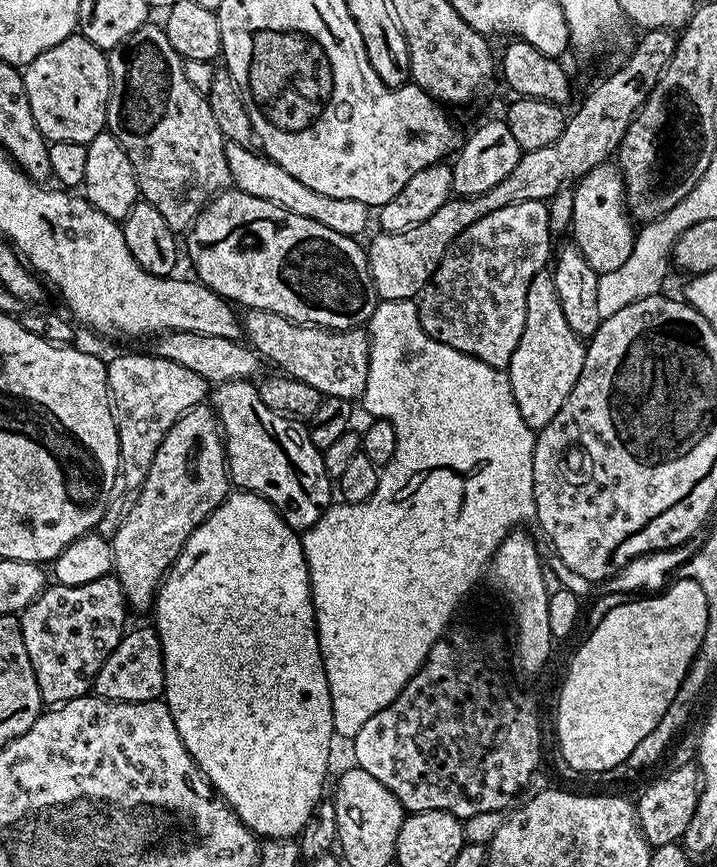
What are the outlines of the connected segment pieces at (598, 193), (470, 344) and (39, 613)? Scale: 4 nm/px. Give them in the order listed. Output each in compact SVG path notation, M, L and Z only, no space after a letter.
M615 163L594 166L594 170L580 177L575 185L570 236L582 258L586 258L598 274L618 270L618 266L630 258L634 224L624 203L624 179Z
M531 200L502 206L502 210L494 210L486 214L486 218L478 218L478 222L462 230L462 234L458 234L456 241L446 250L436 273L419 297L422 330L426 330L430 338L486 362L486 366L507 369L510 358L514 358L514 349L518 347L518 338L522 338L522 330L526 326L526 290L530 290L534 274L545 271L554 252L554 239L547 226L547 218L547 203Z
M109 574L82 586L53 583L19 613L26 654L34 666L41 701L59 706L93 691L96 675L124 636L126 601L120 579Z

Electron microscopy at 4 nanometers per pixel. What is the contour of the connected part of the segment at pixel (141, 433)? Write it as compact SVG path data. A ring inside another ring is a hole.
M124 356L121 360L107 361L108 394L120 447L118 488L129 494L139 492L144 484L154 454L158 454L158 446L162 446L162 438L166 438L170 426L210 392L208 381L194 374L194 370L186 370L186 366L178 366L173 360L151 359L135 360L132 356Z

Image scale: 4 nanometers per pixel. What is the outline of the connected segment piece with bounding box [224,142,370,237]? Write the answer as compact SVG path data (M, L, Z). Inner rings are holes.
M228 142L225 143L224 149L226 166L230 166L232 184L239 191L254 194L254 198L266 198L266 202L274 202L290 210L290 214L302 214L302 218L314 218L314 222L322 222L322 226L330 226L330 230L338 230L338 234L359 237L360 232L367 230L368 215L370 215L367 204L354 202L354 198L329 198L326 194L318 194L318 190L310 190L310 186L302 186L302 182L298 182L294 174L286 174L282 166L278 166L251 147Z

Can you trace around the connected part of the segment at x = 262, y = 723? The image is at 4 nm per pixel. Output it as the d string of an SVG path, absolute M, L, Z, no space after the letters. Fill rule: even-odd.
M243 490L229 491L228 497L205 518L204 523L194 529L190 538L186 538L180 557L172 563L168 575L164 577L156 593L155 612L154 627L160 636L164 655L162 699L174 718L174 726L178 730L178 738L182 738L182 746L186 746L200 773L212 783L216 793L230 805L237 818L251 832L256 833L257 837L268 842L284 842L289 838L299 837L312 819L312 811L320 805L325 795L324 779L328 776L328 759L332 756L332 740L334 741L330 686L316 633L312 583L301 533L288 525L280 517L279 510L266 498Z

